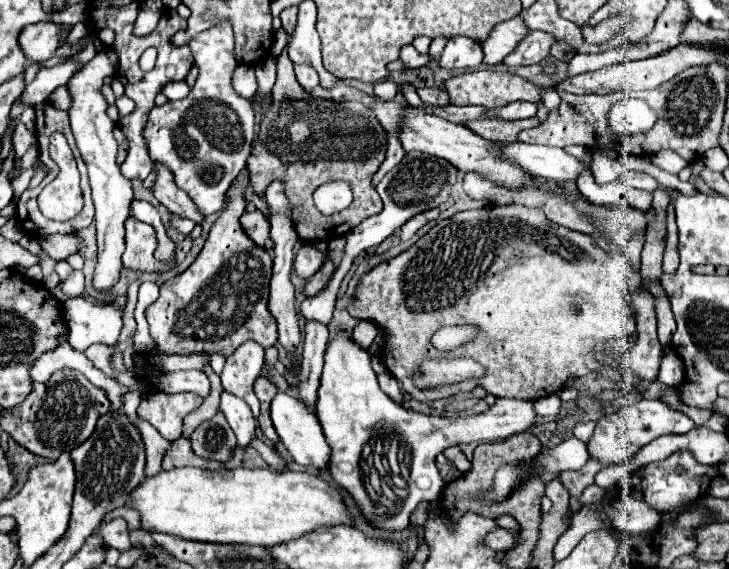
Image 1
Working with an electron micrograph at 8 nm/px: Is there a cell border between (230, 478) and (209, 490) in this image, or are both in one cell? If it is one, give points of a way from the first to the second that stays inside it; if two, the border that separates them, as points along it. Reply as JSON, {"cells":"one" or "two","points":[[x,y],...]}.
{"cells":"one","points":[[219,488]]}

